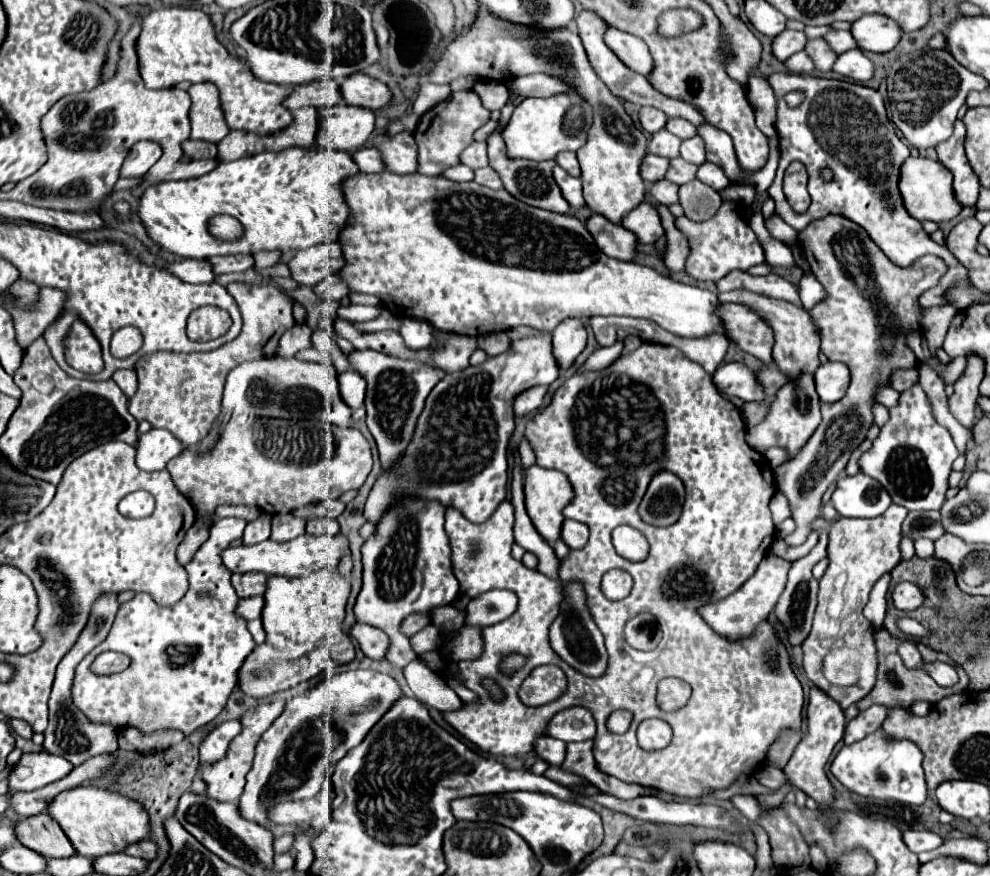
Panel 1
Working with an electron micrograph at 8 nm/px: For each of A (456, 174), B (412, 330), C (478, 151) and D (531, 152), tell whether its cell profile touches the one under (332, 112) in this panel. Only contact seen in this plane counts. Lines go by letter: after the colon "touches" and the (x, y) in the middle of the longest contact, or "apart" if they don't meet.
A: apart
B: apart
C: apart
D: apart

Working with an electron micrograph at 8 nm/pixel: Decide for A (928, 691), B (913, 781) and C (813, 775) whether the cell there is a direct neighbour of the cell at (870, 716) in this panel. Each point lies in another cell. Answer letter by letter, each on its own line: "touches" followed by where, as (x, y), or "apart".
A: touches (873, 705)
B: touches (864, 738)
C: touches (843, 732)

